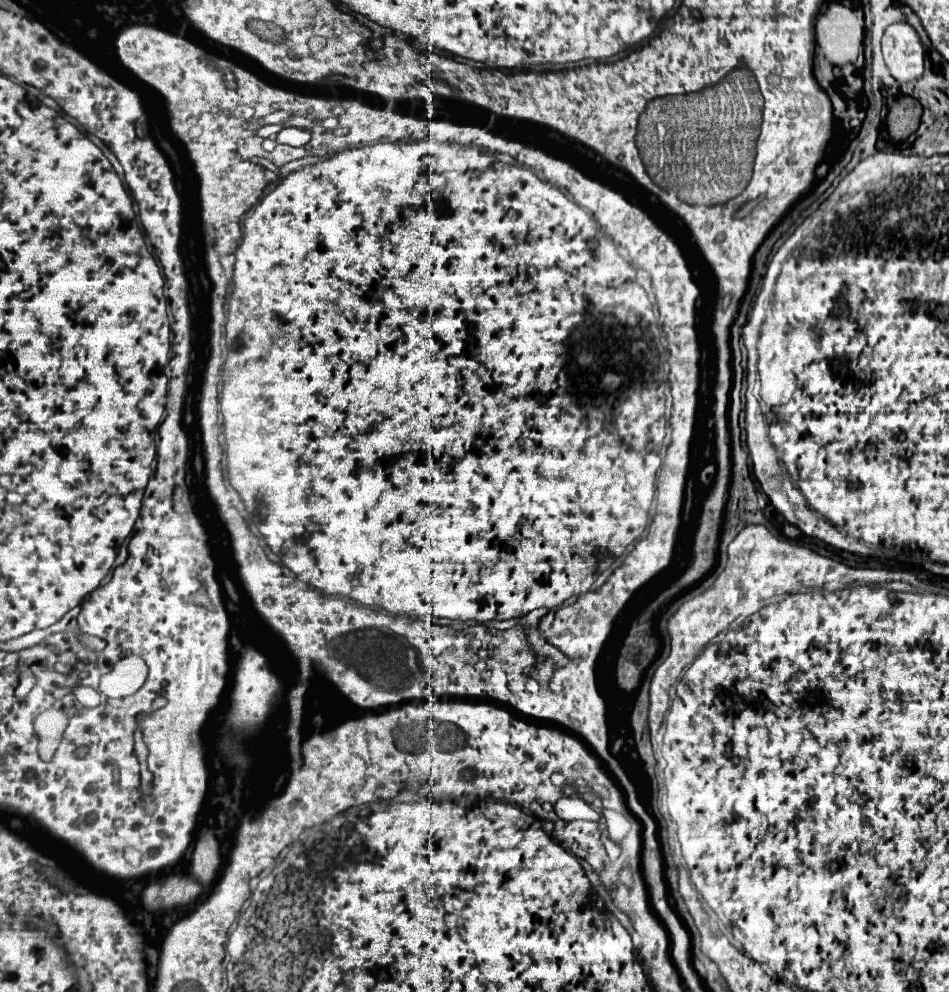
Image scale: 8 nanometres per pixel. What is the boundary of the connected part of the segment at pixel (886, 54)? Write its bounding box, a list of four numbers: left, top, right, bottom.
[883,24,923,82]

